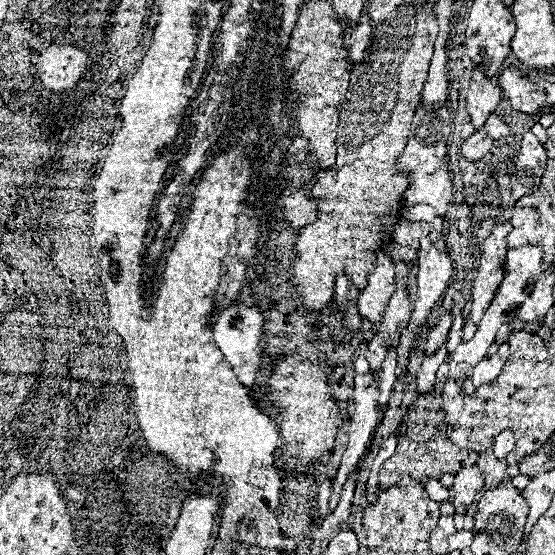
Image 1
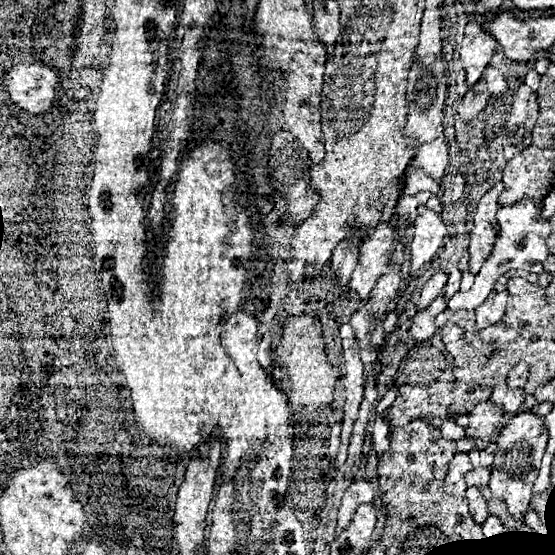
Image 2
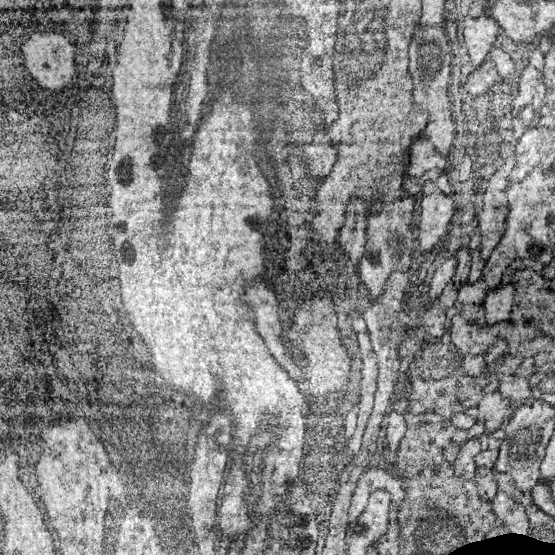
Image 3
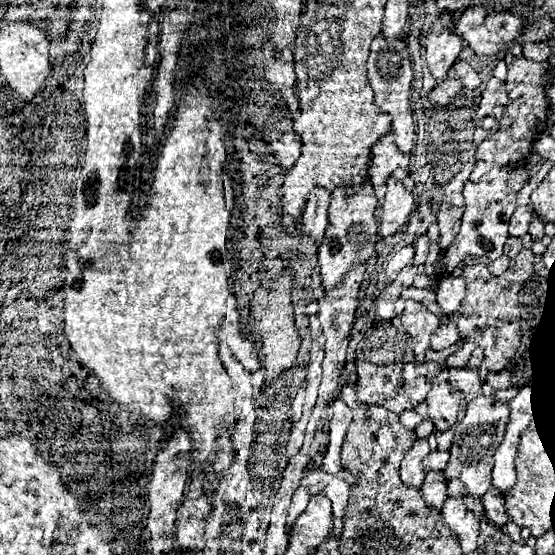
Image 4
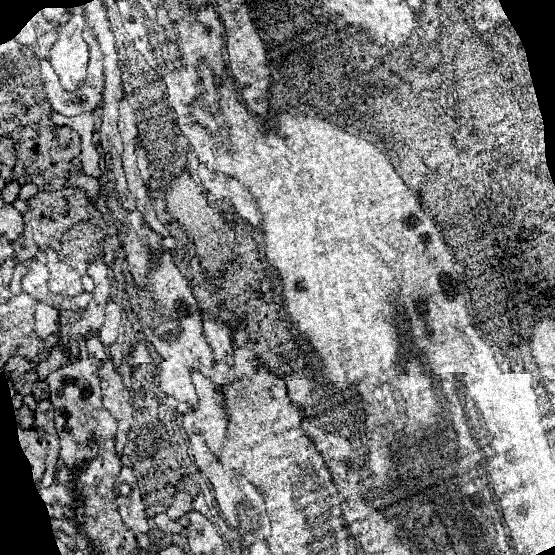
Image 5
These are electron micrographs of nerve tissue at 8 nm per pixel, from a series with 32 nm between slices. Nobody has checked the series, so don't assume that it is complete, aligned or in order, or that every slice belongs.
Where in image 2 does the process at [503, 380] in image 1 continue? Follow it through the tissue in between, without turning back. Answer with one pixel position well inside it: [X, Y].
[535, 330]

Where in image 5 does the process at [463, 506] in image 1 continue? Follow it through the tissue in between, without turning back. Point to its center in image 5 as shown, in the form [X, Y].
[3, 220]

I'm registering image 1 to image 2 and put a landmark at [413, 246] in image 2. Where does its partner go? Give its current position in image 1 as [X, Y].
[420, 280]

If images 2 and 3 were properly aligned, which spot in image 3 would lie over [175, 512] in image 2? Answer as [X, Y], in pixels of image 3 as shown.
[189, 497]

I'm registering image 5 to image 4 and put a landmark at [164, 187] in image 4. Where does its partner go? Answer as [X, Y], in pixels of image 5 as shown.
[377, 321]

